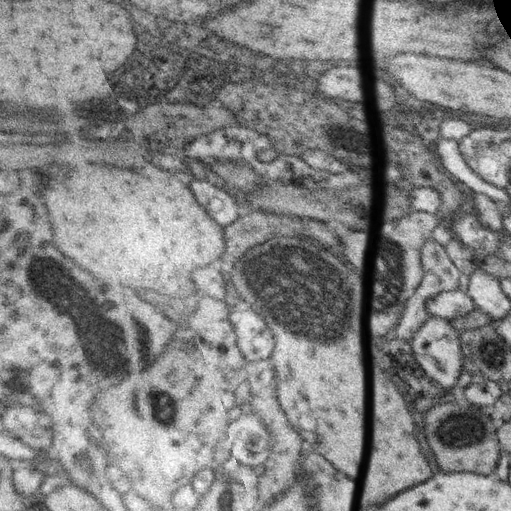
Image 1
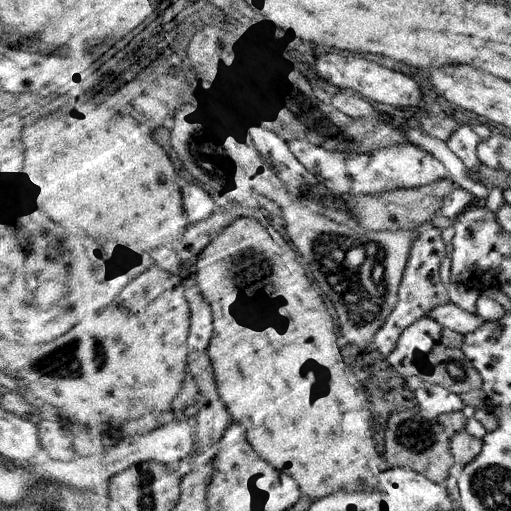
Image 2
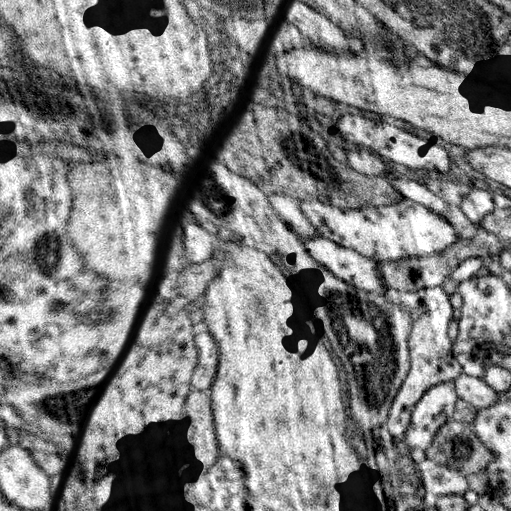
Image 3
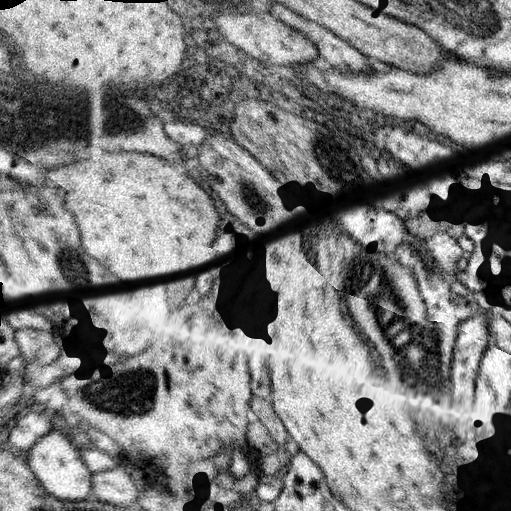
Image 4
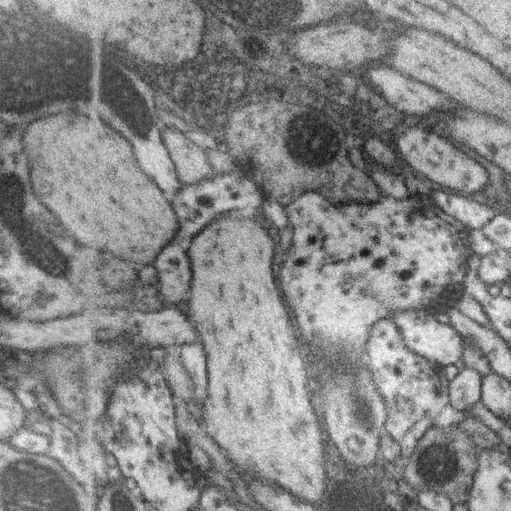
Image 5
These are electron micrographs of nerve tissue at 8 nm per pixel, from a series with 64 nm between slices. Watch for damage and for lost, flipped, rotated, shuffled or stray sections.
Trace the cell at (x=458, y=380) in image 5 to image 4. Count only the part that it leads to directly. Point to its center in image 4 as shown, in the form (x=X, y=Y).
(x=498, y=378)

